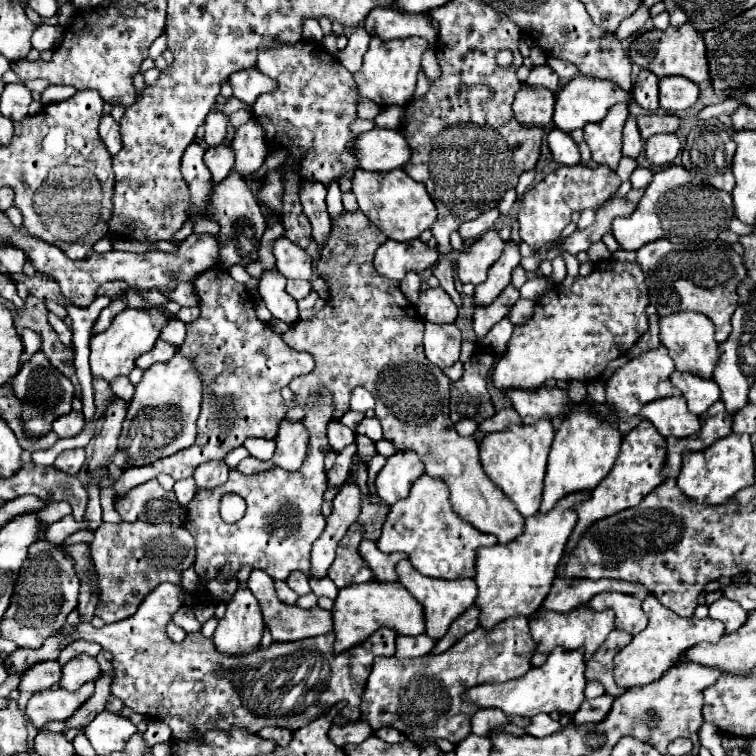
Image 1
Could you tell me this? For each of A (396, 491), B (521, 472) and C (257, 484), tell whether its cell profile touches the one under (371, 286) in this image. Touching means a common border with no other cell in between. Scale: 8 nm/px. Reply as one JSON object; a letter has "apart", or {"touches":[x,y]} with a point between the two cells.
{"A":{"touches":[417,455]},"B":{"touches":[496,485]},"C":{"touches":[328,388]}}

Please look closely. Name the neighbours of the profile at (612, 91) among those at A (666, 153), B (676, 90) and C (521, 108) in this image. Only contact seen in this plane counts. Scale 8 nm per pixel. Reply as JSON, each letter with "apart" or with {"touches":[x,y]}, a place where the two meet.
{"A":"apart","B":"apart","C":{"touches":[554,107]}}

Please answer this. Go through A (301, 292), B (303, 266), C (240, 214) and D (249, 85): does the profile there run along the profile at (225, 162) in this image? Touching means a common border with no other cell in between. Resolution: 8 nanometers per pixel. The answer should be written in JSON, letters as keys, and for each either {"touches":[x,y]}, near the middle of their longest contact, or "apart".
{"A":"apart","B":"apart","C":{"touches":[225,178]},"D":"apart"}

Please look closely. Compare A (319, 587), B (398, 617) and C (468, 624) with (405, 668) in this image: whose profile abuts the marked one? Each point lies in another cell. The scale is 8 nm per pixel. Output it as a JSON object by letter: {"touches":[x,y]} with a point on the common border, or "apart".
{"A":"apart","B":"apart","C":{"touches":[456,641]}}

